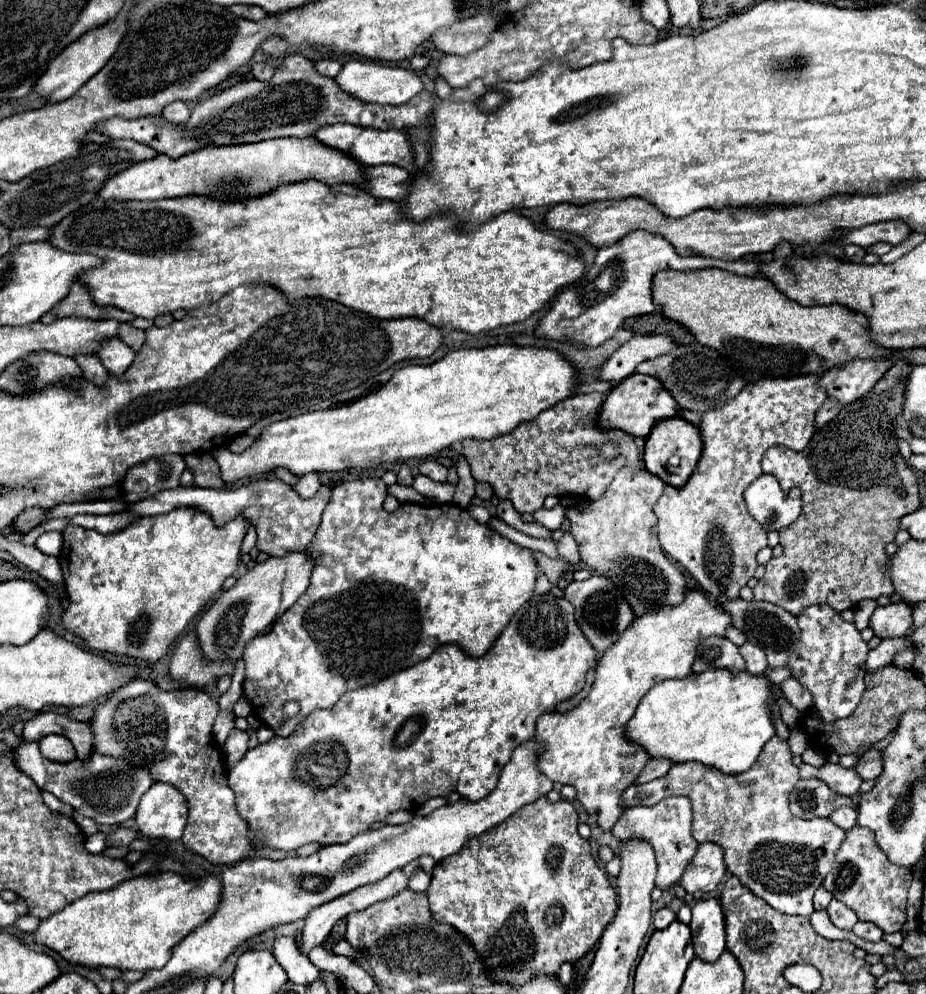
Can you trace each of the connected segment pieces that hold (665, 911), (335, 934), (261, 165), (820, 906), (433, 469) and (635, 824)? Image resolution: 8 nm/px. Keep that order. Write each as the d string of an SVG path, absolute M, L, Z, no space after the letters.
M661 908L661 910L657 910L655 916L653 916L653 924L655 924L657 930L667 928L667 926L675 920L675 916L677 916L677 914L675 914L673 910L669 910L669 908Z
M347 918L339 920L339 924L335 924L335 928L331 930L331 934L329 934L329 938L327 938L327 950L329 950L329 952L331 952L331 946L333 946L333 944L337 944L339 940L345 940L345 930L347 930L345 920L347 920Z
M277 138L239 146L207 146L181 158L169 158L159 154L153 160L133 164L125 172L109 178L101 188L101 198L159 200L201 194L217 200L245 200L253 196L263 196L285 182L301 182L315 178L325 184L355 184L363 180L361 176L361 164L349 160L347 156L343 156L343 152L333 152L325 144L319 144L315 138Z
M823 886L815 892L815 898L813 898L813 904L815 904L815 910L825 910L831 902L831 892L827 892Z
M425 460L421 466L419 466L419 472L427 478L431 478L433 482L445 482L447 480L447 468L437 464L435 460Z
M673 796L673 798L665 798L655 806L635 806L635 808L625 808L623 814L619 816L617 824L613 826L613 836L619 842L627 842L627 840L645 840L653 846L655 850L655 860L657 860L657 880L655 886L657 888L669 888L671 884L675 884L685 866L689 864L689 860L695 856L697 852L697 842L691 836L691 804L687 798L683 796Z

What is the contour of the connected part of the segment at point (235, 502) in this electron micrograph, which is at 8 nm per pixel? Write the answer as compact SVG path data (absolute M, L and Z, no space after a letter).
M265 478L265 480L255 480L245 486L239 486L237 490L209 490L209 488L199 488L199 486L189 486L189 488L173 488L167 492L159 492L147 500L131 504L129 512L135 512L139 516L157 516L171 512L175 508L195 508L205 514L209 514L215 522L215 526L223 526L235 516L243 516L251 526L255 526L257 534L257 546L261 552L267 552L269 556L285 556L289 552L303 552L311 538L315 536L323 508L327 506L331 498L331 488L321 486L319 492L303 500L297 492L287 488L285 482L279 478Z

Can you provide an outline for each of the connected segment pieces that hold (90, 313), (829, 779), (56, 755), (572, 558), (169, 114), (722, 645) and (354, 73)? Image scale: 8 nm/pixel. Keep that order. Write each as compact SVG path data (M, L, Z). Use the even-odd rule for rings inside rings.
M75 284L75 288L71 288L71 296L67 296L67 300L63 300L63 304L57 304L55 308L51 308L51 312L47 312L47 316L43 316L43 322L53 322L57 318L65 318L65 316L75 316L75 318L89 318L89 320L107 320L113 318L117 322L131 322L135 316L129 312L123 312L119 308L111 308L111 306L97 306L91 296L89 290L83 284Z
M825 762L821 768L801 764L799 772L801 772L801 778L823 780L825 784L829 784L829 788L833 792L843 794L843 796L855 796L861 786L861 778L857 776L857 772L853 768L843 768L843 766L831 764L831 762Z
M49 734L45 736L41 742L41 754L49 760L57 760L57 762L69 762L69 760L75 760L75 750L73 750L73 744L71 740L67 740L65 736L59 736L59 734Z
M569 532L563 534L563 538L557 542L557 546L559 546L559 554L563 554L563 560L567 560L571 564L577 564L581 560L579 552L577 552L577 544Z
M173 102L171 106L167 106L163 110L163 116L173 122L173 124L181 124L181 122L187 122L189 118L189 106L185 102Z
M711 636L703 640L697 650L693 672L701 674L705 670L715 670L715 668L725 668L725 670L731 670L733 674L739 674L745 670L745 660L741 658L739 648L727 638Z
M349 60L343 64L341 68L341 74L335 78L337 84L343 88L343 92L363 100L363 102L375 102L375 104L405 104L407 100L411 100L415 94L419 94L423 90L423 82L421 78L411 72L411 70L405 70L405 68L399 68L399 66L383 66L379 62L373 62L373 60Z

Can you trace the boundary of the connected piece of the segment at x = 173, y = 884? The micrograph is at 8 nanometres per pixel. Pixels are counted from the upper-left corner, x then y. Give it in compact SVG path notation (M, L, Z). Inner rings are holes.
M161 872L157 876L137 876L125 880L115 888L103 892L91 892L83 898L67 904L63 910L41 920L35 930L35 944L45 944L47 948L59 952L69 964L85 968L117 968L117 970L153 970L163 968L167 958L171 958L173 946L179 944L189 932L201 926L213 916L219 906L221 884L215 876L205 878L183 878L175 872Z

